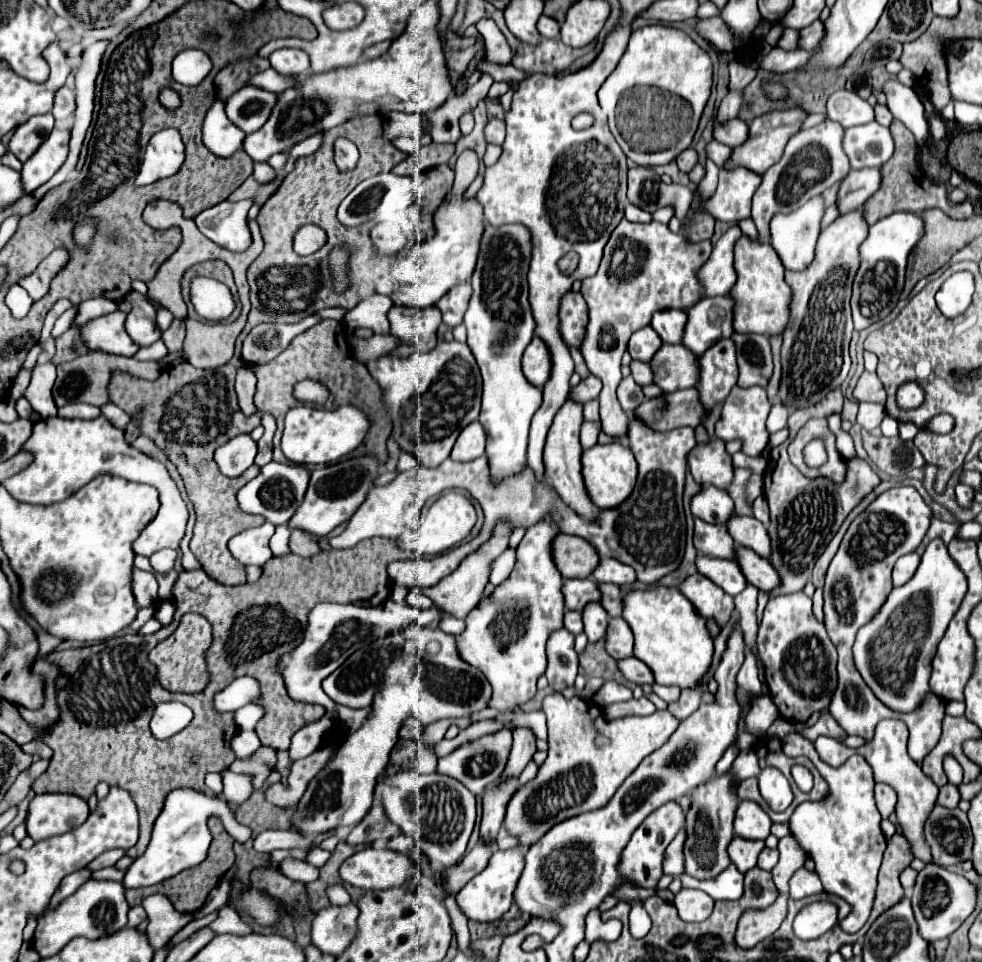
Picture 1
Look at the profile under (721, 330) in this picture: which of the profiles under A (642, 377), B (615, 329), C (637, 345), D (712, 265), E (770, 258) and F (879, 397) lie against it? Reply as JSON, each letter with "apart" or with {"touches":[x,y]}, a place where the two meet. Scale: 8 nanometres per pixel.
{"A":"apart","B":{"touches":[696,304]},"C":"apart","D":{"touches":[716,295]},"E":{"touches":[733,311]},"F":"apart"}

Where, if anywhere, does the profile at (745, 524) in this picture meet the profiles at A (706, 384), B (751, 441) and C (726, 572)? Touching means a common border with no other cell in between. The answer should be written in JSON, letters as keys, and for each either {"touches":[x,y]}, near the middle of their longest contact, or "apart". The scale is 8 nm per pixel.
{"A":"apart","B":"apart","C":"apart"}

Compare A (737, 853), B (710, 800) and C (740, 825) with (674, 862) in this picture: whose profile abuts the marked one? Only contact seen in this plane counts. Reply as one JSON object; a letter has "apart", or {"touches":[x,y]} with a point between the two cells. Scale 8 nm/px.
{"A":"apart","B":{"touches":[683,849]},"C":"apart"}

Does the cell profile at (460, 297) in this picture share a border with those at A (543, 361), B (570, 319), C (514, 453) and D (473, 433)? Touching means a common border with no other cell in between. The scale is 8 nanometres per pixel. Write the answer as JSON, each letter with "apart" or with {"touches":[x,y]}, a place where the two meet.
{"A":"apart","B":"apart","C":{"touches":[468,303]},"D":"apart"}

